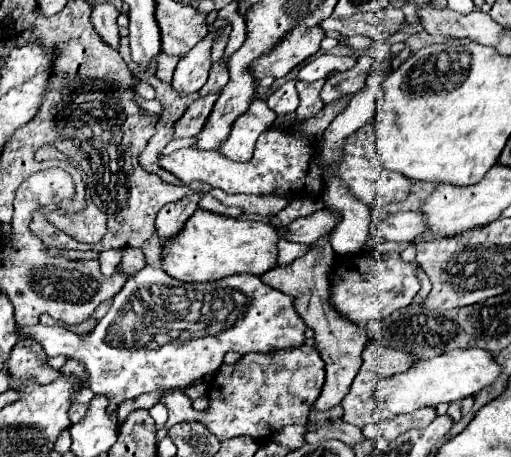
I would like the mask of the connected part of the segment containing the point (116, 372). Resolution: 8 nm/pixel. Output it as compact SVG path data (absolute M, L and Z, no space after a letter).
M144 266L136 272L124 288L112 298L108 314L98 320L96 328L88 336L78 336L64 326L16 326L18 338L28 336L36 340L46 352L46 356L76 356L88 368L88 388L108 398L108 414L116 414L118 406L124 400L136 398L154 390L186 388L196 380L202 380L204 374L212 374L222 366L226 352L234 350L238 354L248 352L270 352L288 346L300 346L304 342L304 322L292 306L294 298L282 294L280 290L270 288L260 280L260 276L240 274L228 276L216 282L188 284L174 280L162 268Z

